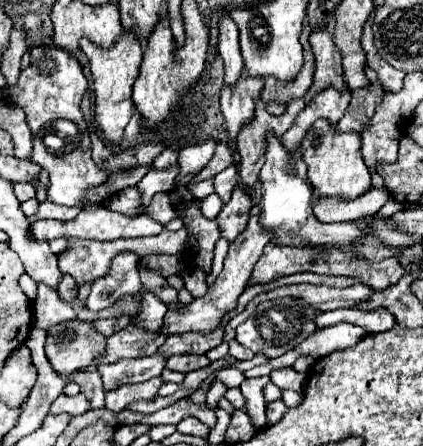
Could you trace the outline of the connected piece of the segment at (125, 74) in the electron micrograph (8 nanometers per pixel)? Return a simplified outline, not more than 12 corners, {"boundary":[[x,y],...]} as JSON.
{"boundary":[[123,32],[103,50],[81,38],[95,120],[119,146],[133,114],[143,48]]}

